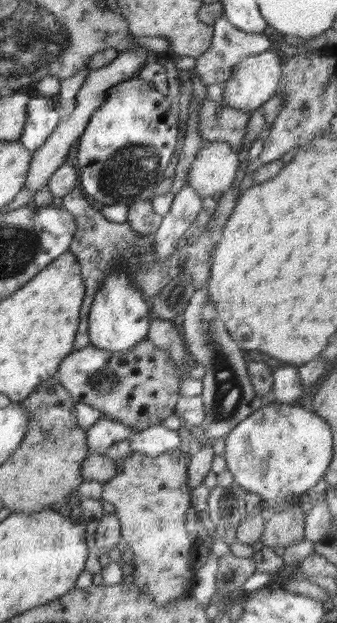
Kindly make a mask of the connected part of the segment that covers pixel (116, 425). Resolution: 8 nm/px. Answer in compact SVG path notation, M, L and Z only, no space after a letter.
M101 418L85 431L89 455L105 454L113 444L128 439L133 434L128 425L109 418Z

